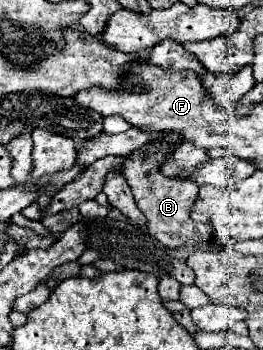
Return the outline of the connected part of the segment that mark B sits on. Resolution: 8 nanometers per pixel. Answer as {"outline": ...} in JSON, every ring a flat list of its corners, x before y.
{"outline":[[164,132,158,142,150,142,150,146,144,146,142,150,134,150,134,154,128,154,122,164,122,176,126,178,128,186,132,188,134,200,142,214,148,220,148,232,154,236,160,246,164,248,180,248,180,246,204,246,210,238,214,238,210,224,198,224,190,218,190,208,194,200,198,198,198,184,194,180,186,178,170,178,160,172,160,166,164,164,166,156,184,142,182,134]]}

